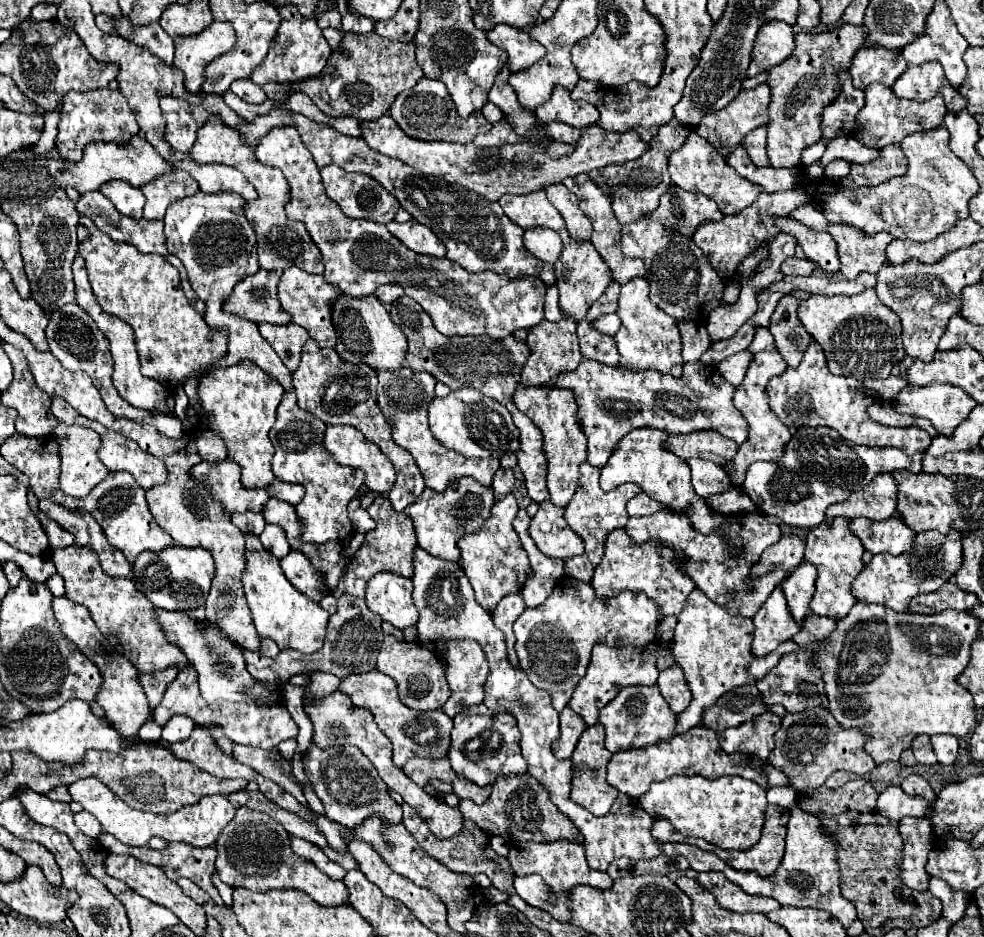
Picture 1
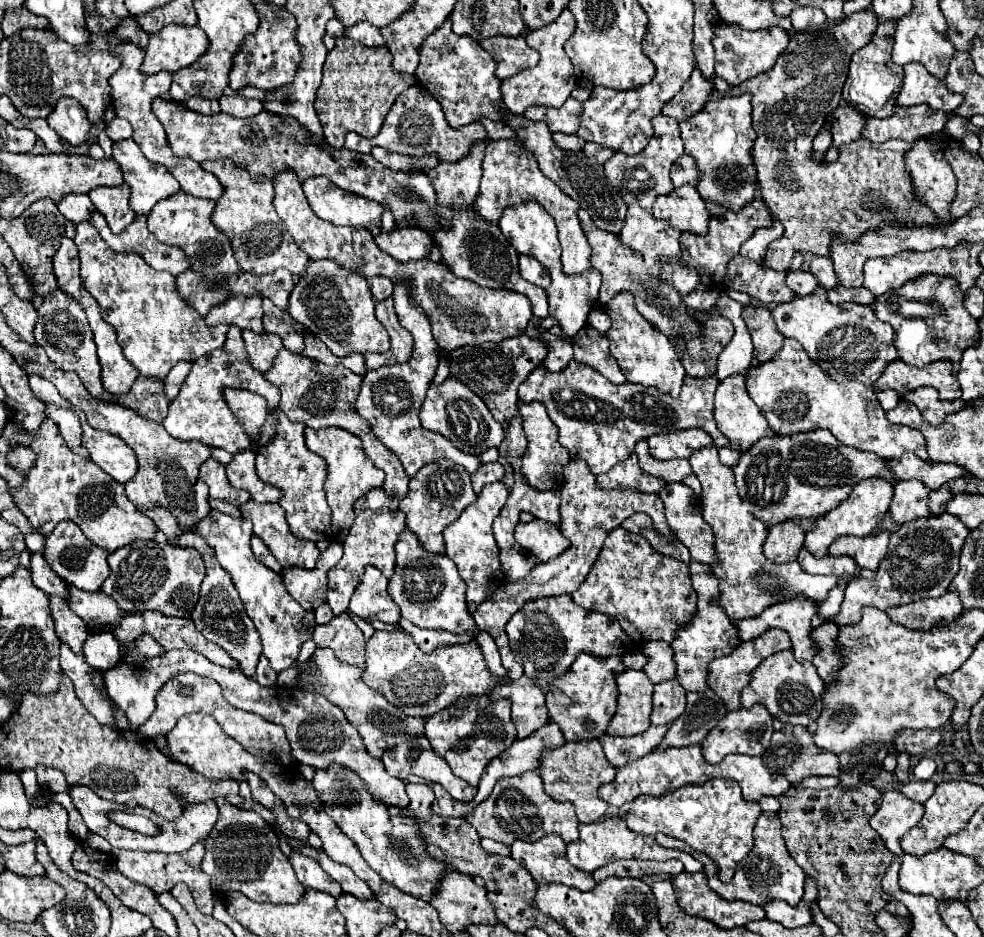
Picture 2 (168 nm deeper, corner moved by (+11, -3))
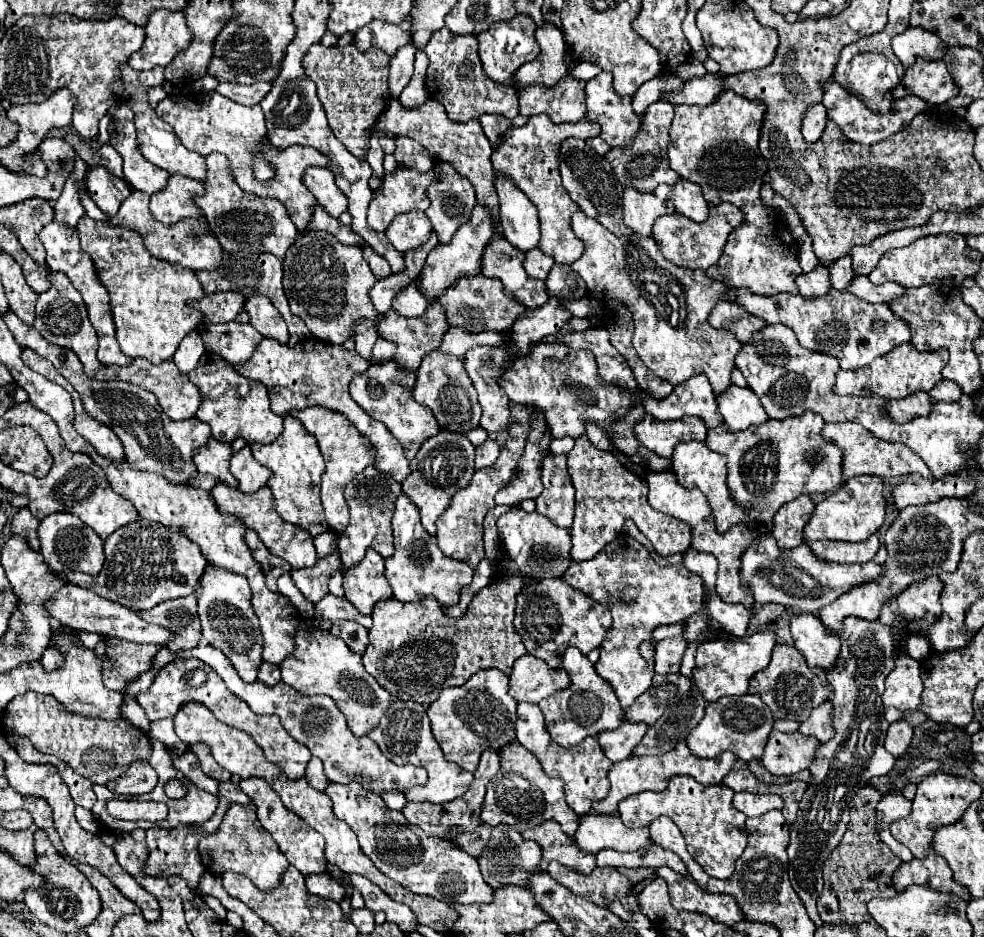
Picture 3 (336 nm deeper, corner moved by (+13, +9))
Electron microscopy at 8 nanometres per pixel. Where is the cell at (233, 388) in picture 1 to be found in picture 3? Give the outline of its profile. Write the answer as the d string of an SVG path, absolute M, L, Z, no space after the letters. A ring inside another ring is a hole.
M245 445L241 451L233 453L233 457L231 457L231 473L239 481L239 489L243 493L253 493L253 491L261 489L271 477L271 471L267 467L261 467L253 459L249 445Z

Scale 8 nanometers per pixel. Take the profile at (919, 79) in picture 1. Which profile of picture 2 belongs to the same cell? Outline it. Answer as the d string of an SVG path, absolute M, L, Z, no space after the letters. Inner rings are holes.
M909 63L905 65L905 79L903 87L897 95L899 107L911 107L911 105L929 105L933 109L953 113L957 105L961 105L961 95L951 93L945 83L937 77L933 77L921 63Z

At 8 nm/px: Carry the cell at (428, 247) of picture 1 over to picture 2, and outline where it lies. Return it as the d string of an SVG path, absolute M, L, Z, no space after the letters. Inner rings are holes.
M405 227L393 233L377 235L375 243L381 251L389 253L395 261L407 263L413 259L423 259L429 253L429 247L433 241L425 229Z

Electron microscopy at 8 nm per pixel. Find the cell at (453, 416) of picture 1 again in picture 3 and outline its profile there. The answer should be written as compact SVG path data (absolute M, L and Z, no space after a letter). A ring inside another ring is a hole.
M433 351L423 357L421 367L417 371L417 381L413 387L413 397L417 403L429 407L437 419L437 423L455 433L469 433L471 429L479 427L479 419L483 409L477 401L477 391L463 367L463 359L455 355L447 355L441 351Z

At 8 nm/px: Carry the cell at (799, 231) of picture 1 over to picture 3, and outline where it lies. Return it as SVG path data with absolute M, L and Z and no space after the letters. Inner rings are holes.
M843 257L843 259L837 259L835 263L831 263L831 267L829 267L831 287L845 291L845 287L851 283L853 277L855 277L855 273L851 269L851 257Z

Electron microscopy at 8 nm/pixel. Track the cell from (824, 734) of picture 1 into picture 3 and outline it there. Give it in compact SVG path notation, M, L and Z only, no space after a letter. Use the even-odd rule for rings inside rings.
M773 731L761 757L763 767L773 775L791 775L807 769L815 761L815 751L821 743L801 733Z

